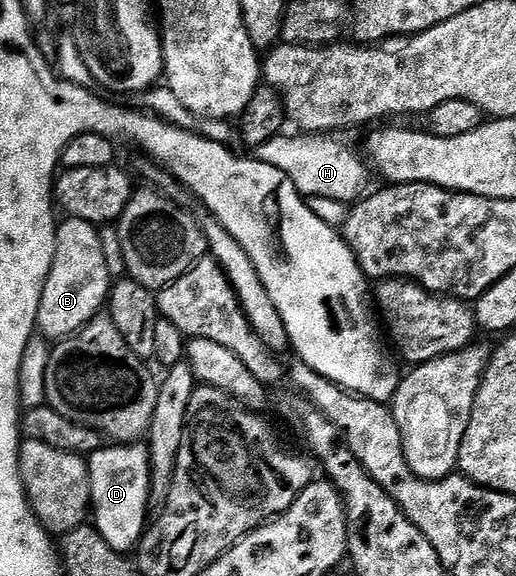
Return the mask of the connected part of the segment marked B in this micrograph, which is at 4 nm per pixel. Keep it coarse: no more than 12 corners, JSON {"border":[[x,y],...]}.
{"border":[[66,216],[36,327],[70,338],[112,285],[99,227]]}

